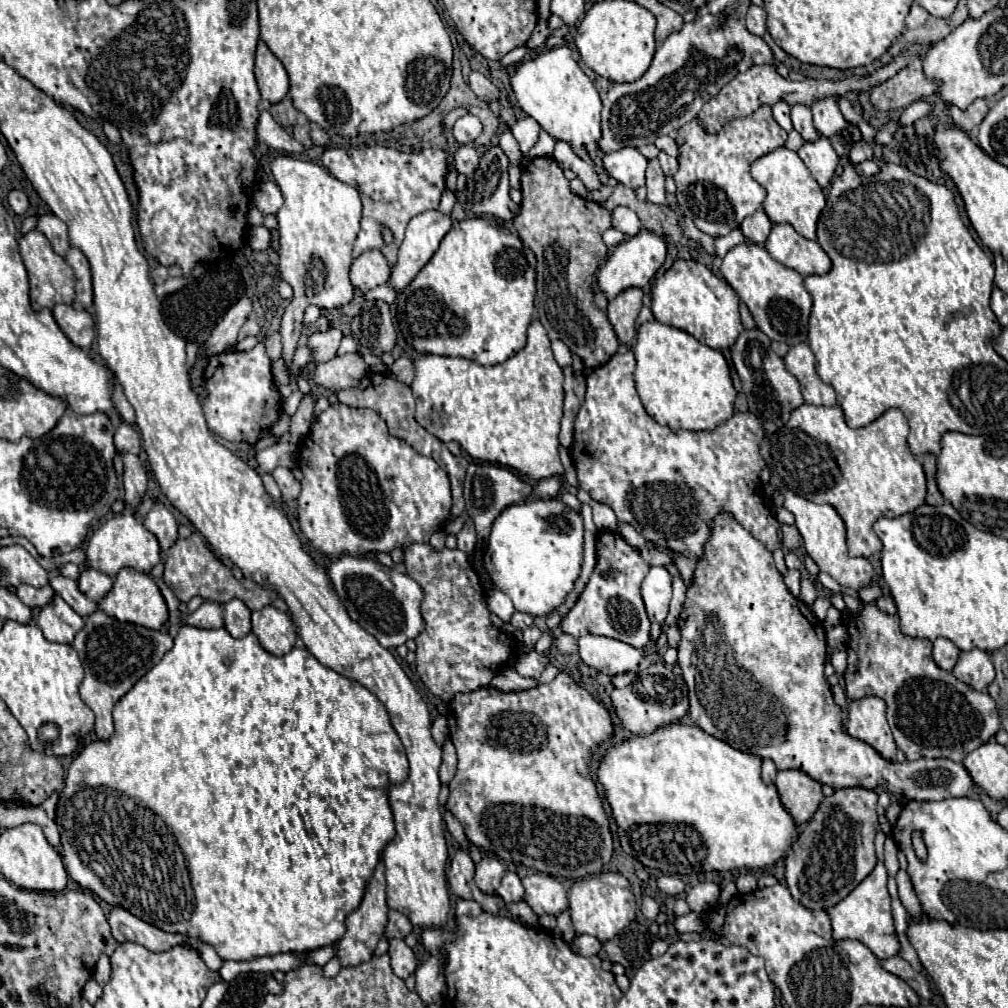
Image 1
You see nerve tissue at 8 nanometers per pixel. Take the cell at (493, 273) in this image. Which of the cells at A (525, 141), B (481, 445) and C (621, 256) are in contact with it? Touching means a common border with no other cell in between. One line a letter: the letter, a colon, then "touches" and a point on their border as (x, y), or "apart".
A: apart
B: touches (478, 362)
C: apart

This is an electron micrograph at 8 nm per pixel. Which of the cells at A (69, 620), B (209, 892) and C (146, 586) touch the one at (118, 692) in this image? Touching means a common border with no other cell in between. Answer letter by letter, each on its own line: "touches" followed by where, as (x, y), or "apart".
A: touches (79, 631)
B: touches (129, 690)
C: touches (129, 622)

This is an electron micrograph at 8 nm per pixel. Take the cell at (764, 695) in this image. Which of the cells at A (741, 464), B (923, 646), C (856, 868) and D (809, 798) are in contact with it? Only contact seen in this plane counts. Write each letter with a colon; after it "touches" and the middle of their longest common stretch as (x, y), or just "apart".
A: touches (739, 524)
B: touches (933, 760)
C: touches (855, 786)
D: touches (803, 772)

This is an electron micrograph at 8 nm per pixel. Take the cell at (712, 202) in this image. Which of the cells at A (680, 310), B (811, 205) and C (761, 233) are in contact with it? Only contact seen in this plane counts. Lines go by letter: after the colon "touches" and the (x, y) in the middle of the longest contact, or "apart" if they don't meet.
A: apart
B: touches (755, 179)
C: touches (749, 216)

